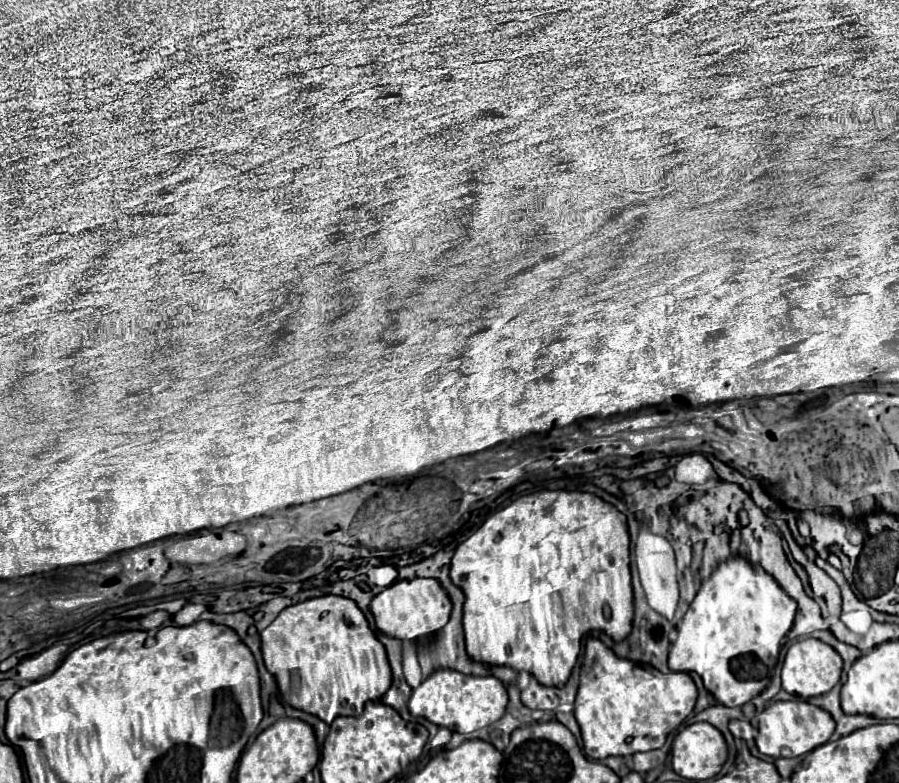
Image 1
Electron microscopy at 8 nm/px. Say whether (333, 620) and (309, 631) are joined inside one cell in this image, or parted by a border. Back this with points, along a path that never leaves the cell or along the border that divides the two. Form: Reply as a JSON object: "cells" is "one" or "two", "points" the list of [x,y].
{"cells":"one","points":[[323,630]]}

